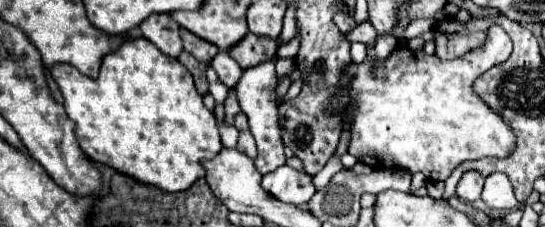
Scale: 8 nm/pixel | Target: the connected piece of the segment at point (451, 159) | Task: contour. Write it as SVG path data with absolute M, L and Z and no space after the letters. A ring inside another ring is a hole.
M490 25L490 27L488 27L484 45L480 45L478 49L472 49L470 53L466 53L466 55L462 55L462 57L456 57L456 59L452 59L452 61L440 61L440 59L434 57L434 55L424 55L422 51L410 51L410 49L406 49L404 45L398 45L384 61L380 61L378 57L376 57L374 61L372 61L370 57L366 57L362 63L354 63L354 61L352 61L352 63L346 67L346 73L344 73L342 79L340 79L340 85L338 85L336 95L332 95L332 103L330 103L328 111L334 113L334 115L338 115L340 121L342 121L342 125L350 123L348 153L354 155L360 163L366 163L366 165L370 165L372 169L404 169L404 171L410 171L410 173L418 173L418 171L420 171L420 173L424 173L426 179L430 179L430 181L444 181L444 179L452 173L452 169L454 169L456 165L460 165L462 161L482 159L482 157L506 157L506 153L510 153L510 151L514 149L514 133L512 133L512 129L510 129L492 109L488 109L486 103L484 103L484 101L474 93L474 89L472 89L472 83L474 83L474 79L476 79L478 75L482 75L484 71L488 71L490 65L496 65L496 63L506 61L510 53L512 53L512 41L510 41L508 33L506 33L500 25ZM342 93L348 93L348 103L340 103L340 95L342 95Z

